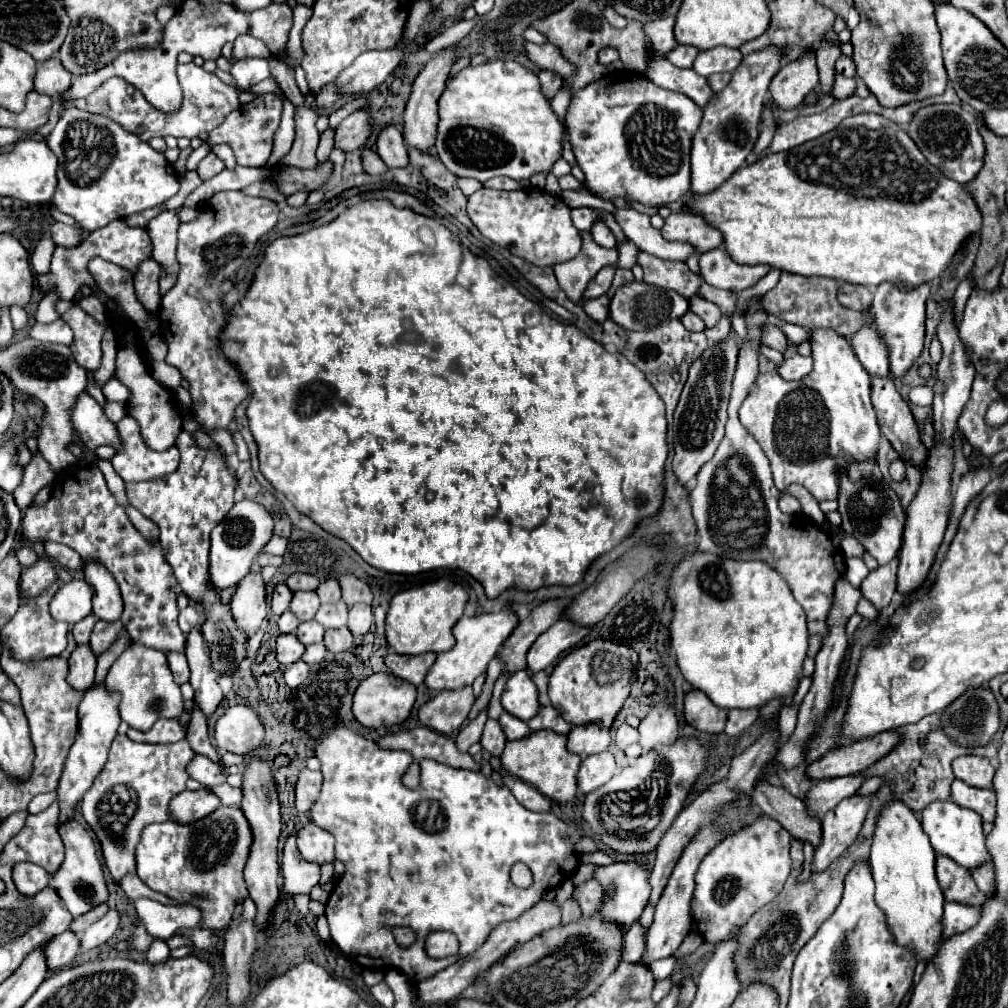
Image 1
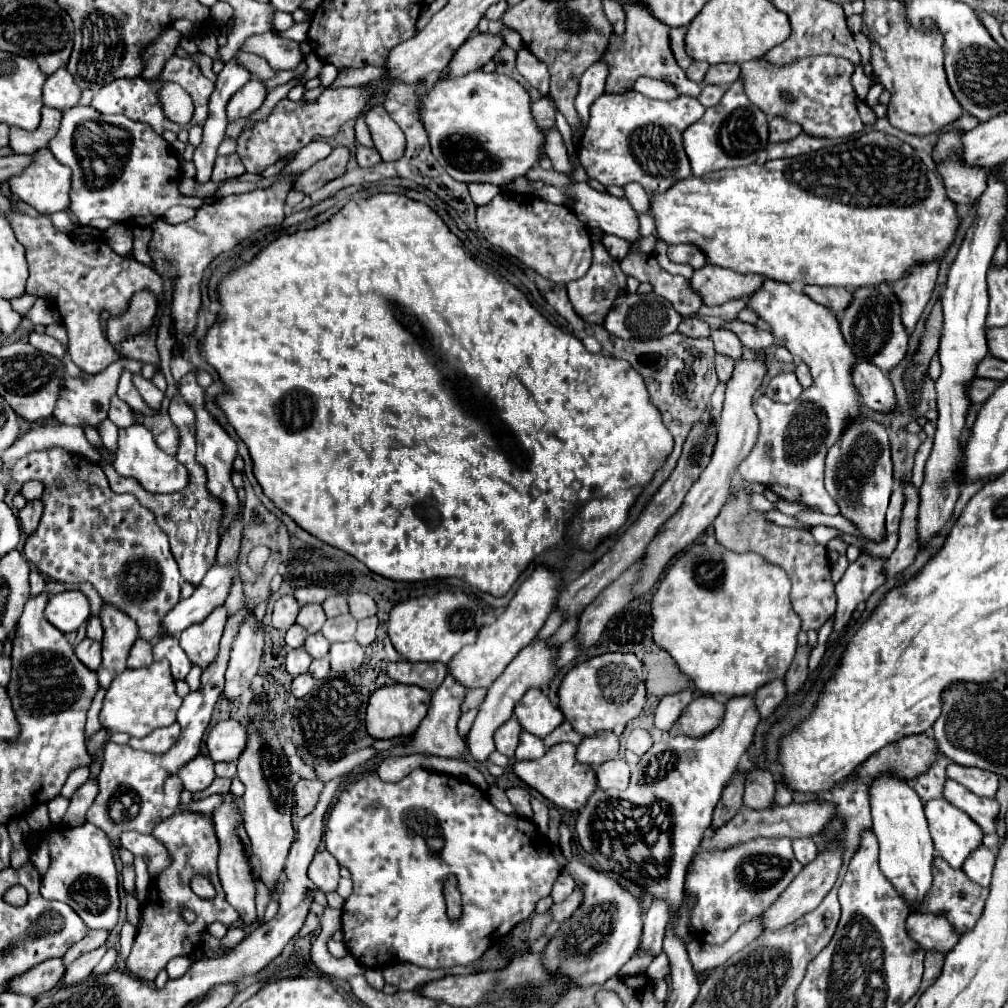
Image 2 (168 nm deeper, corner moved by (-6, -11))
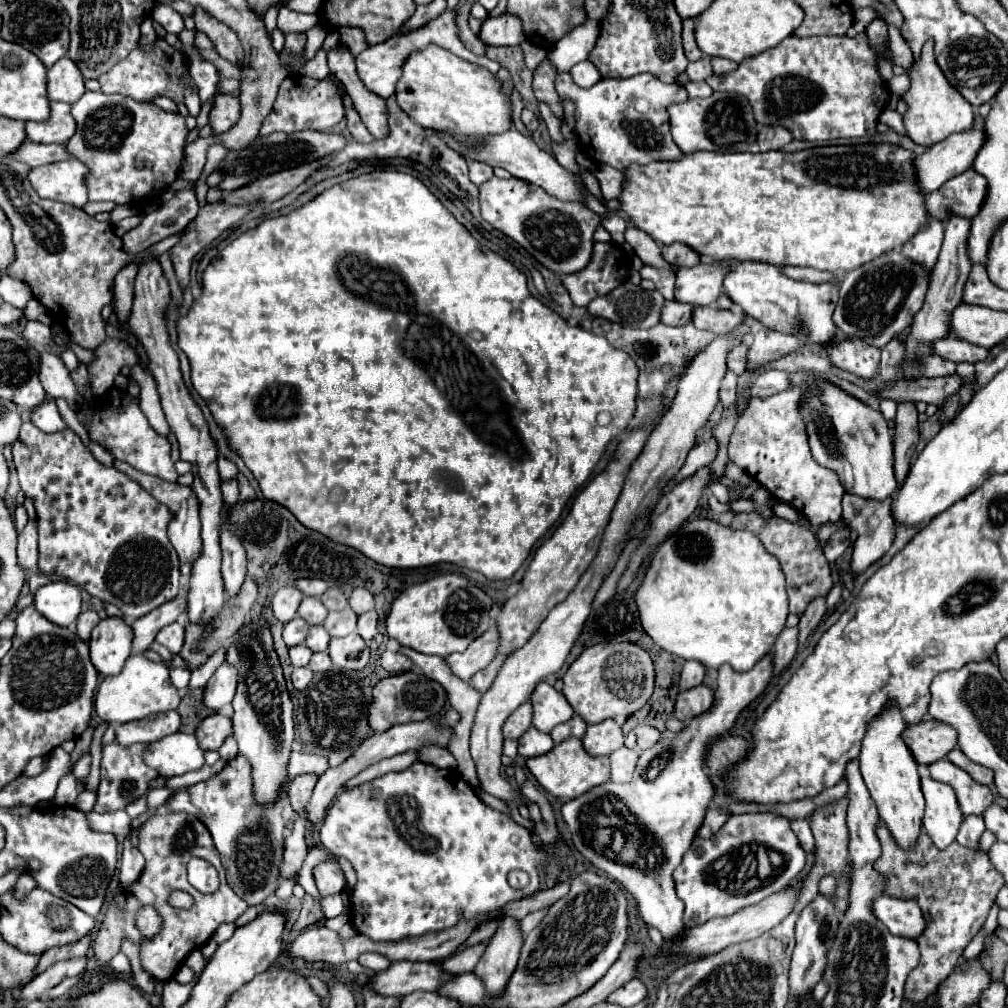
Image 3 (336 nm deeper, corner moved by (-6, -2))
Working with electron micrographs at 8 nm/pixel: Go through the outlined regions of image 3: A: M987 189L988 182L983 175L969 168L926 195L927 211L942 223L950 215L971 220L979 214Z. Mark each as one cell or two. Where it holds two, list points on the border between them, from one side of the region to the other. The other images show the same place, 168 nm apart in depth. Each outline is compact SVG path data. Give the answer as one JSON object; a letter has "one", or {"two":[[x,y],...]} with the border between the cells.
{"A":"one"}

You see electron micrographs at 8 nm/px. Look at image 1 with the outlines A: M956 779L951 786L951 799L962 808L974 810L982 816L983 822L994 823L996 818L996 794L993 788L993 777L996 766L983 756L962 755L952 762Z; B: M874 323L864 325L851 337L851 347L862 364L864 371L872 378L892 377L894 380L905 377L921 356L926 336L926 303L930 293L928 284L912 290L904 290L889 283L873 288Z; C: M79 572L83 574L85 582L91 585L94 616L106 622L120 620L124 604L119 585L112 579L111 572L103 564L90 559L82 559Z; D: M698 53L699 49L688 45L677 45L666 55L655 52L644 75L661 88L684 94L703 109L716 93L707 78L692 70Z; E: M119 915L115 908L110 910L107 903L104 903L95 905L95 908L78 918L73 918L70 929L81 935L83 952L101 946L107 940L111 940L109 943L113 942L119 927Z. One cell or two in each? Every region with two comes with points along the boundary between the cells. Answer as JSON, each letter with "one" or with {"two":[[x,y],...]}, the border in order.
{"A":{"two":[[956,779],[960,779],[975,787],[991,789]]},"B":{"two":[[874,323],[875,330],[886,347],[890,376]]},"C":"one","D":{"two":[[666,55],[678,67],[691,68]]},"E":{"two":[[108,908],[94,921],[81,935]]}}

